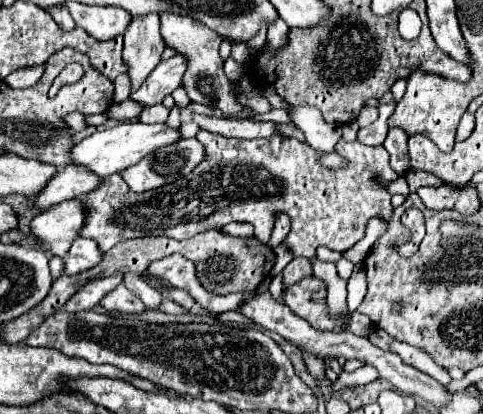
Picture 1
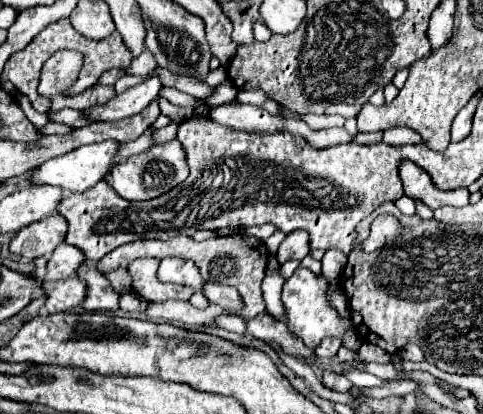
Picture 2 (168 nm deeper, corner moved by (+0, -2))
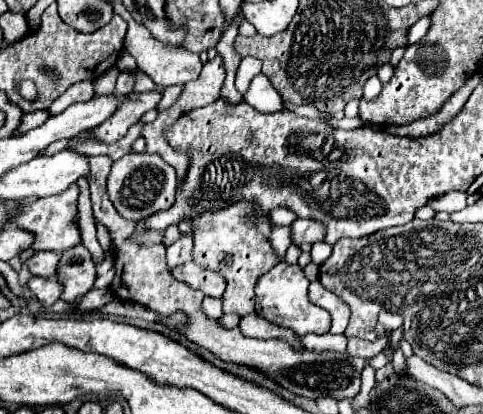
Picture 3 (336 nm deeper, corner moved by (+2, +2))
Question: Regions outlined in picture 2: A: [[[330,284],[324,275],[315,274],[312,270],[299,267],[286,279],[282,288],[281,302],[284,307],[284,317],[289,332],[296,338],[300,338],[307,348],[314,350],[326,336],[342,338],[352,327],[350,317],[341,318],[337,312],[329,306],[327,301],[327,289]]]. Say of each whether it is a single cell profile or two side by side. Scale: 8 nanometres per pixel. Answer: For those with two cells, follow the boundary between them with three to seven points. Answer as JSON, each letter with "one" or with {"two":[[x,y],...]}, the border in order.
{"A":"one"}

